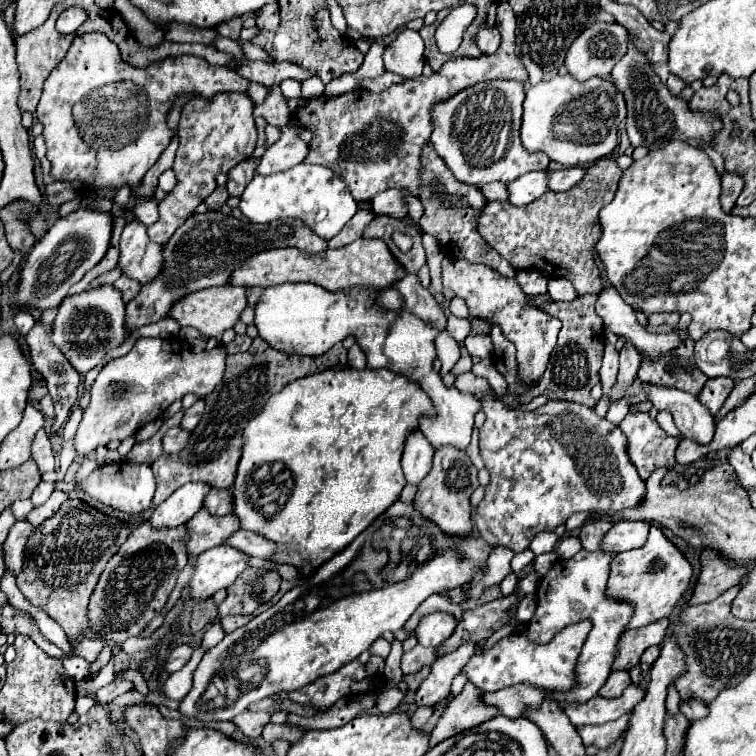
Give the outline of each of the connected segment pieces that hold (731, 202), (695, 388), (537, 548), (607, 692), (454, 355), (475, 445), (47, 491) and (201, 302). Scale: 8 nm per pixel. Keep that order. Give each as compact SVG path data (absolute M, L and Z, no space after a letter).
M723 172L723 178L721 180L723 180L721 206L723 206L723 212L729 214L729 210L735 206L737 196L741 194L741 190L745 186L745 180L739 174L733 174L733 172Z
M687 338L671 356L663 356L663 360L655 360L655 364L641 362L639 380L657 386L669 386L685 390L693 396L701 392L707 382L707 376L697 368L693 358L693 340Z
M539 532L535 538L533 538L533 542L531 542L529 548L533 550L535 556L539 556L539 554L545 554L545 552L555 550L557 540L559 540L559 538L557 538L555 532Z
M611 672L605 686L599 690L603 698L619 698L621 692L631 684L629 672Z
M447 330L441 331L435 339L437 358L442 361L440 374L443 377L460 359L460 346Z
M476 427L473 428L471 442L466 448L466 452L470 457L471 462L473 462L473 465L476 466L478 470L484 468L484 462L481 458L479 449L479 429Z
M41 482L41 484L35 488L33 496L31 496L33 506L41 506L41 504L51 496L51 492L53 492L53 484L51 484L51 482Z
M215 286L215 288L207 288L207 290L199 290L199 292L191 292L187 296L183 296L181 300L177 300L171 310L167 312L167 318L173 318L179 322L181 328L185 326L193 326L197 328L201 334L205 334L207 338L216 338L219 345L222 345L222 335L225 330L233 328L233 324L239 320L241 310L247 306L247 298L245 298L245 288L241 286Z

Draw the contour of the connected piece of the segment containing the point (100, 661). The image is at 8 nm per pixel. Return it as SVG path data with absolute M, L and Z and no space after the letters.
M112 642L106 643L101 654L97 657L95 662L90 663L90 669L92 673L99 671L101 668L107 665L107 661L110 661L112 651L115 645Z

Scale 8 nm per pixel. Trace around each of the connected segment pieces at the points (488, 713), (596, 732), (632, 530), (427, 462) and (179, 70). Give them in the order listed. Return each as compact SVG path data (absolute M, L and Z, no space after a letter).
M465 684L463 692L455 696L451 702L447 702L437 726L429 736L429 750L435 744L447 740L449 736L473 728L475 724L483 724L483 720L489 720L491 716L499 714L497 708L485 706L481 702L481 696L483 692L477 692L477 688L471 688L471 684Z
M633 710L623 714L621 718L607 722L603 726L581 726L577 728L581 740L585 746L597 746L597 748L609 748L617 742L617 738L623 734L623 730L629 726L629 720L633 716Z
M619 520L605 534L605 538L599 544L599 550L609 554L619 554L633 548L641 548L647 540L647 532L649 532L649 524L643 520L639 522Z
M419 428L407 436L401 466L409 484L419 484L423 476L427 476L427 472L431 470L433 452L435 452L433 446L429 444L429 440L423 436Z
M91 32L77 36L67 52L67 58L51 72L43 88L43 96L37 106L37 120L45 126L43 138L47 142L47 158L51 162L53 180L83 180L87 190L93 188L113 188L119 190L123 184L137 188L145 172L157 162L161 152L169 146L173 130L167 126L167 114L179 96L197 96L211 100L219 92L247 92L255 104L261 104L269 88L247 82L231 68L211 66L197 56L169 56L165 60L153 62L147 68L133 68L123 62L119 48L101 32Z

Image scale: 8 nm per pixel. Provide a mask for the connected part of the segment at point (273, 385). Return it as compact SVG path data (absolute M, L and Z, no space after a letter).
M335 344L335 348L331 348L323 358L283 356L281 352L275 352L273 348L267 348L263 354L243 352L243 354L227 356L225 376L221 384L217 384L215 390L205 396L205 412L197 428L191 432L187 446L177 454L161 454L159 460L151 464L155 480L157 480L157 492L155 492L153 504L159 506L177 488L181 488L187 482L205 482L211 488L229 490L235 480L235 468L241 456L243 428L253 416L261 412L267 398L297 378L315 374L319 370L323 372L343 370L347 366L349 366L347 350L343 348L343 344Z

